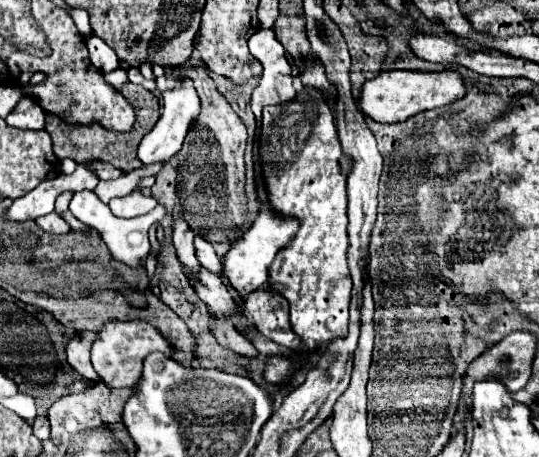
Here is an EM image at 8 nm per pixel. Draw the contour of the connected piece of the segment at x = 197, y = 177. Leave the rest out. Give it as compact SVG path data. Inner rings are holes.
M182 69L174 71L174 77L188 75L194 81L198 97L202 101L202 109L190 133L184 139L182 149L178 151L178 201L182 205L184 219L200 219L194 225L196 235L204 237L210 243L232 243L230 237L242 235L238 225L244 223L248 199L246 199L246 127L240 117L232 111L228 101L218 93L208 73L198 69ZM226 221L234 221L236 225L226 227Z

